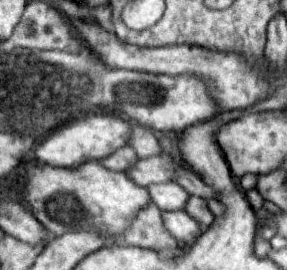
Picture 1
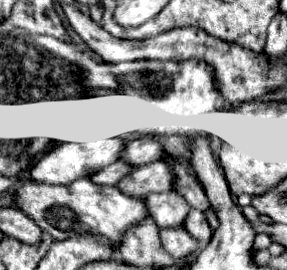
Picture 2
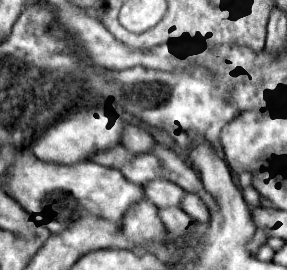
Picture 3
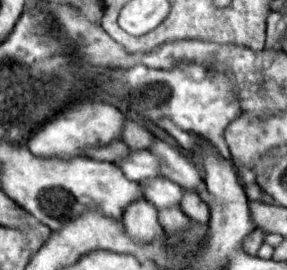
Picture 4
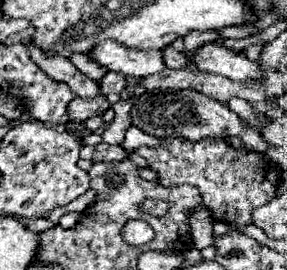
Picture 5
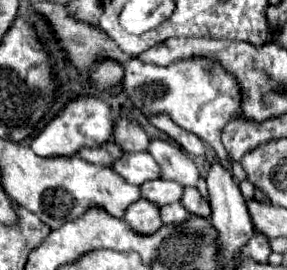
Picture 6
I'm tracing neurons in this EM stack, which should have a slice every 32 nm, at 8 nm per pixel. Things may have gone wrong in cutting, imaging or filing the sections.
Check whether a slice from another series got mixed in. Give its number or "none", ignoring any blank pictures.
5

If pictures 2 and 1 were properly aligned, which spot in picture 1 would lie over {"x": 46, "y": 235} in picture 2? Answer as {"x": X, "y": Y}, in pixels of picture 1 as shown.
{"x": 43, "y": 230}

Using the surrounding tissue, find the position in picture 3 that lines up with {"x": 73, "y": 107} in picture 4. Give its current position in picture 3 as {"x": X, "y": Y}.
{"x": 70, "y": 109}

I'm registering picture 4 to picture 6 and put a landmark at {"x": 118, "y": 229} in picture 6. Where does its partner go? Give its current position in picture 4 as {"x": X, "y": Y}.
{"x": 115, "y": 229}

